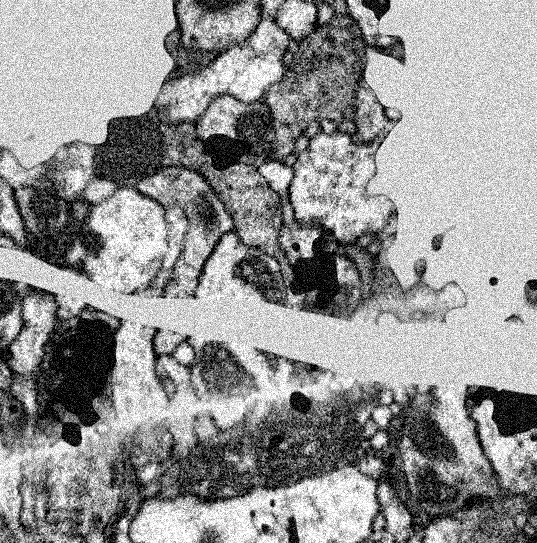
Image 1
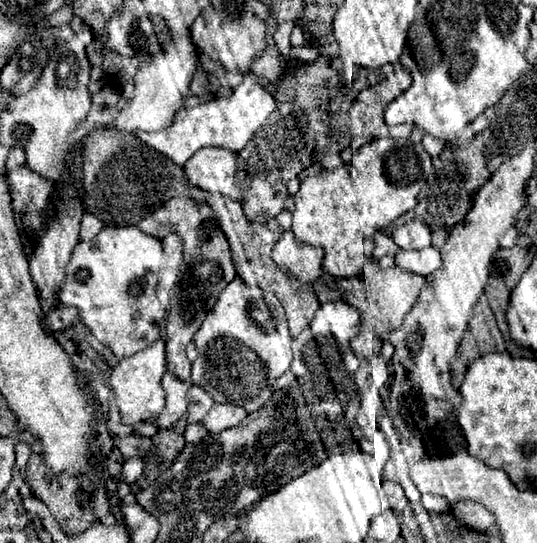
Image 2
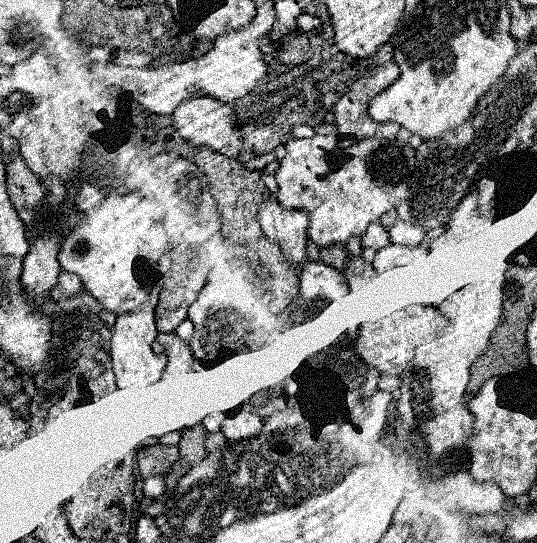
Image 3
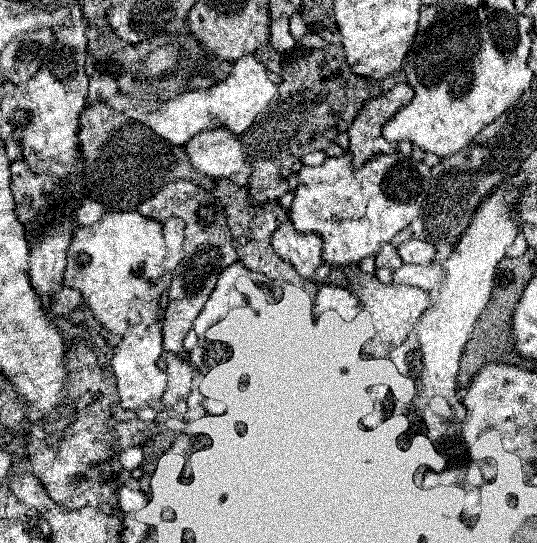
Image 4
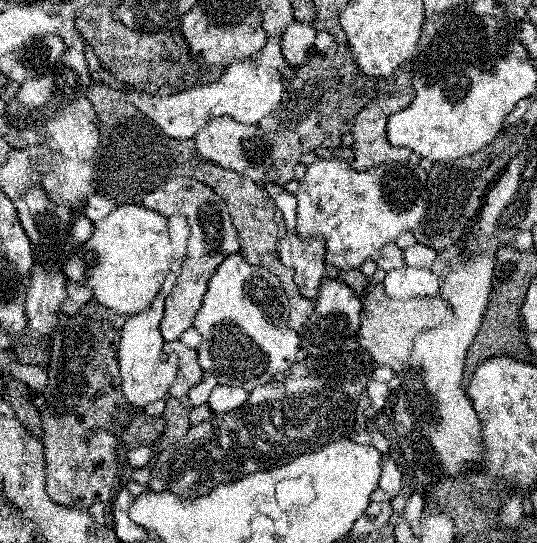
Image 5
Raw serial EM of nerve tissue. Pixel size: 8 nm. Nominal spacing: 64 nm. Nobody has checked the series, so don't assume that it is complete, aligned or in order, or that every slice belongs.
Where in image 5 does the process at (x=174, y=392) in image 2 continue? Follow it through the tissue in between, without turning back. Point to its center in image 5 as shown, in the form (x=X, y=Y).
(x=190, y=373)

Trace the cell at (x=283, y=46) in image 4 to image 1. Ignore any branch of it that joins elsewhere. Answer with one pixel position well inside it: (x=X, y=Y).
(x=250, y=69)

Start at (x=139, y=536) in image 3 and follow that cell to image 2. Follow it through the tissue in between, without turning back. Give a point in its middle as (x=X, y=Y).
(x=144, y=527)

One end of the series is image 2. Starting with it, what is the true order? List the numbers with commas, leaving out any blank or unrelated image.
2, 4, 3, 5, 1

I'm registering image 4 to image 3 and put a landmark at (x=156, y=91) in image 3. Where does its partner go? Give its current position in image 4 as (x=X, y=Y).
(x=174, y=118)

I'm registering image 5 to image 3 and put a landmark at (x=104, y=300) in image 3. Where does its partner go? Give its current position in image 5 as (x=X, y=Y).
(x=110, y=313)

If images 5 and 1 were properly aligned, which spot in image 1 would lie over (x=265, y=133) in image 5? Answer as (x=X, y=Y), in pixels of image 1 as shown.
(x=262, y=111)

